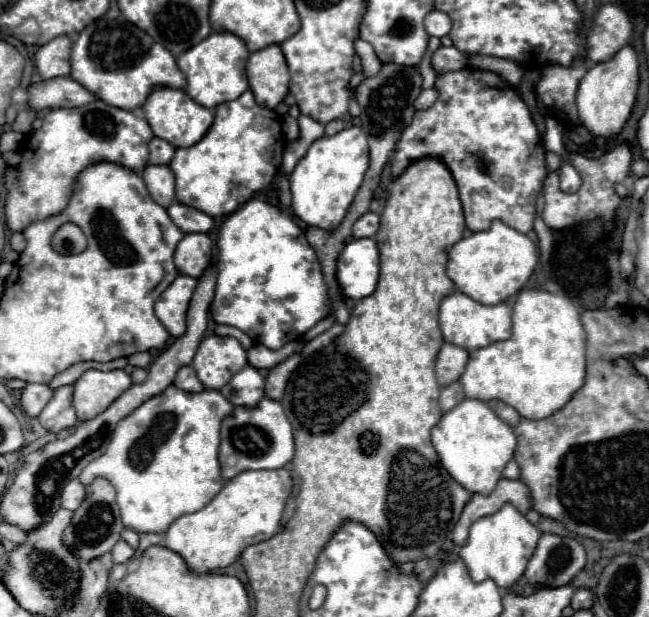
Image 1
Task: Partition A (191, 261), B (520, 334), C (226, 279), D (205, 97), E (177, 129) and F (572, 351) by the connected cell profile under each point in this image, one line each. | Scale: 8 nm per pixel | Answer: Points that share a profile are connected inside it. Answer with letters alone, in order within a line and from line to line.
A
B F
C
D
E

